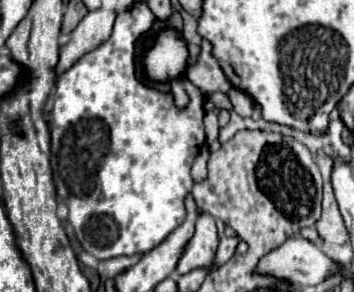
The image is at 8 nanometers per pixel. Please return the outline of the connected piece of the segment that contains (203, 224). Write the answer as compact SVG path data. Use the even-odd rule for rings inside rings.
M198 214L196 232L184 250L176 272L188 274L196 268L214 270L214 256L218 250L218 242L220 242L220 236L218 236L214 218L208 214Z

